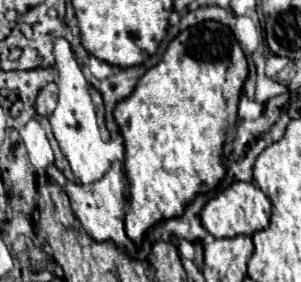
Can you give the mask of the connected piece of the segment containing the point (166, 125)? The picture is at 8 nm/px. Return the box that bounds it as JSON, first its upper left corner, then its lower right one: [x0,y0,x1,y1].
[115,21,247,245]

